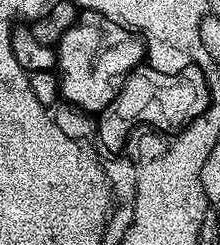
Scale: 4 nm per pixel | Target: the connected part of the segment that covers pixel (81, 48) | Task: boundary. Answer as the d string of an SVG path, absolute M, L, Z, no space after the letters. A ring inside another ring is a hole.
M90 20L86 28L74 28L68 32L66 40L58 47L58 55L62 59L62 76L66 76L66 96L74 96L79 106L86 104L86 114L92 110L102 110L112 98L116 98L116 90L120 87L122 70L130 68L121 65L119 49L135 48L143 42L141 35L135 35L130 29L123 30L115 20Z

